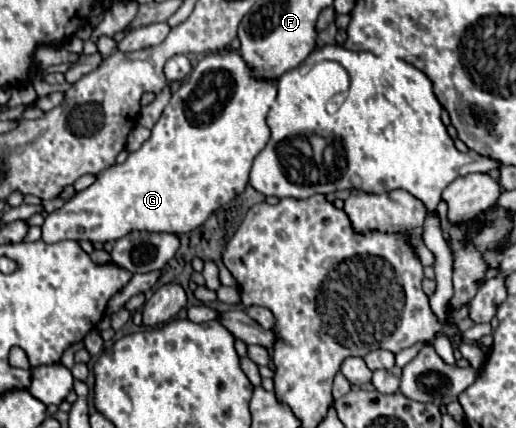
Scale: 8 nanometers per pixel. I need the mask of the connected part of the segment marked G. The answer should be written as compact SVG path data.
M217 50L207 54L189 74L189 78L173 92L171 102L151 130L151 138L143 142L137 152L131 152L123 164L113 164L111 168L99 172L95 184L83 192L77 192L61 210L45 218L45 224L41 226L43 242L113 242L131 230L183 234L199 228L215 210L229 204L245 190L253 158L269 142L265 118L267 106L273 104L275 96L277 80L257 80L249 72L245 60L241 60L239 50Z

